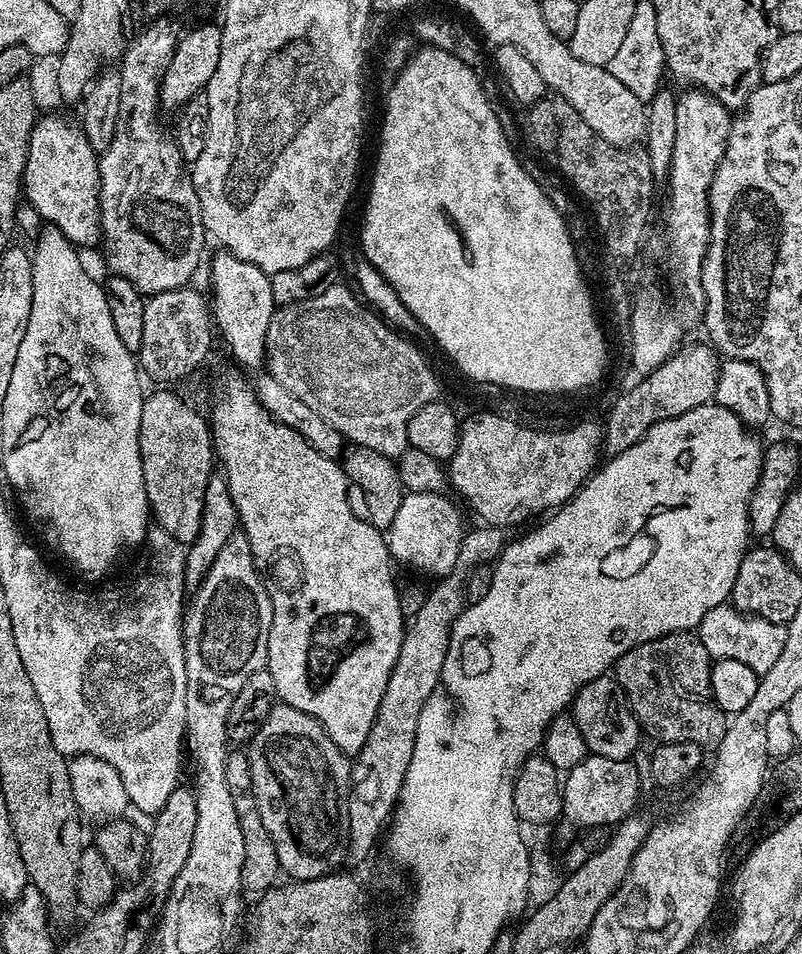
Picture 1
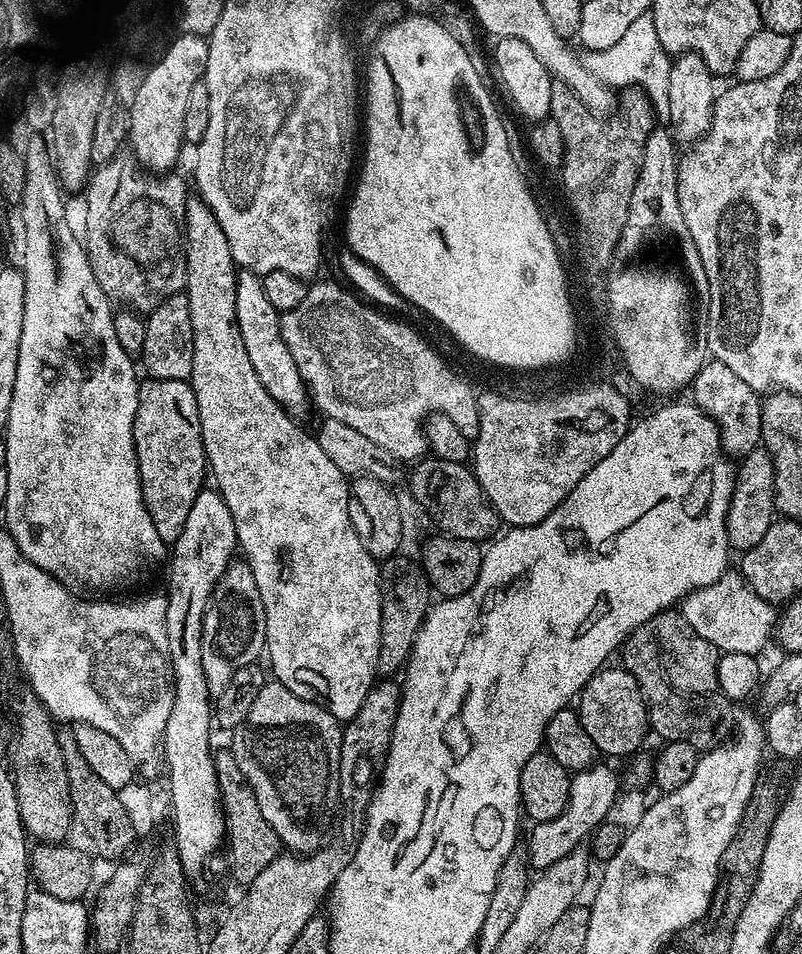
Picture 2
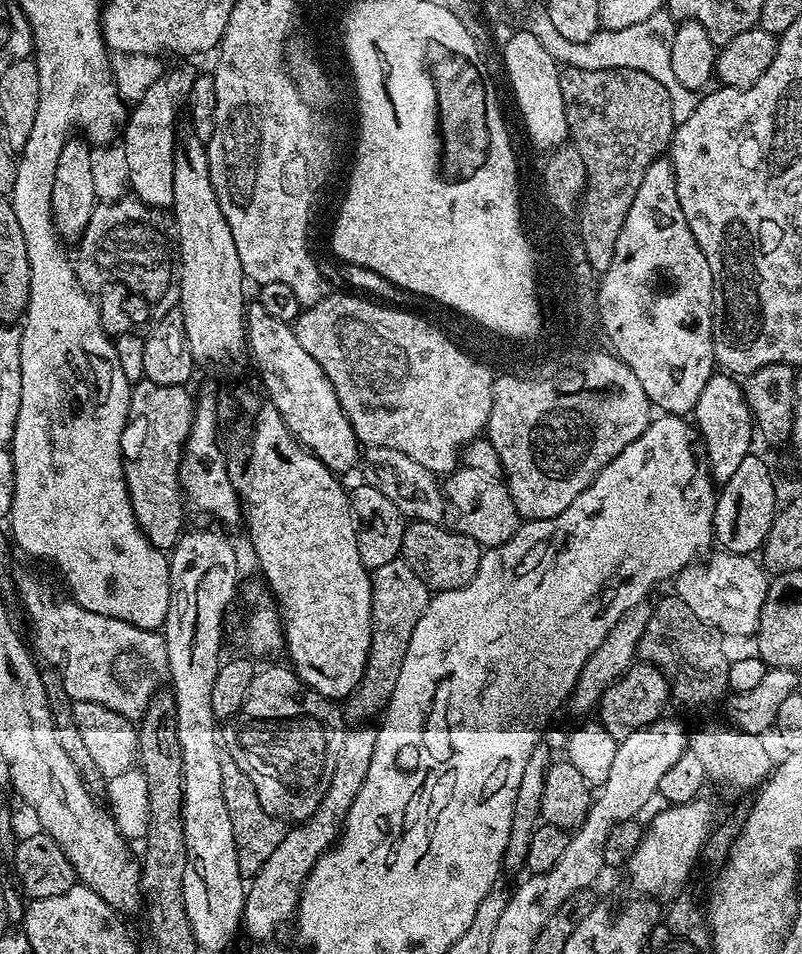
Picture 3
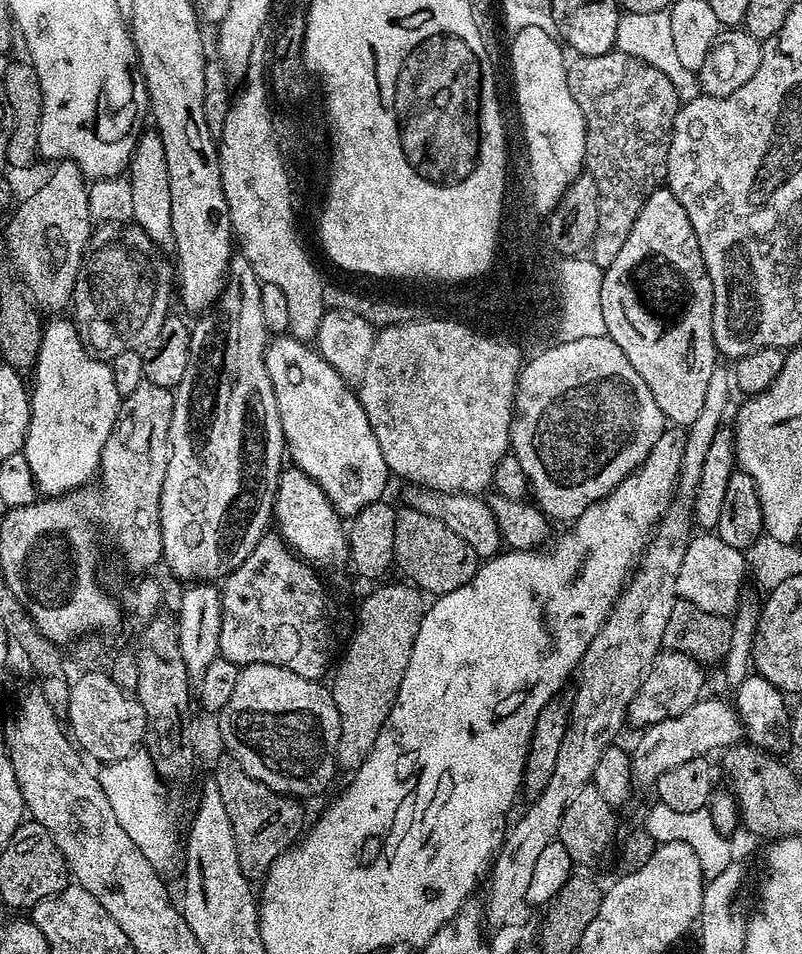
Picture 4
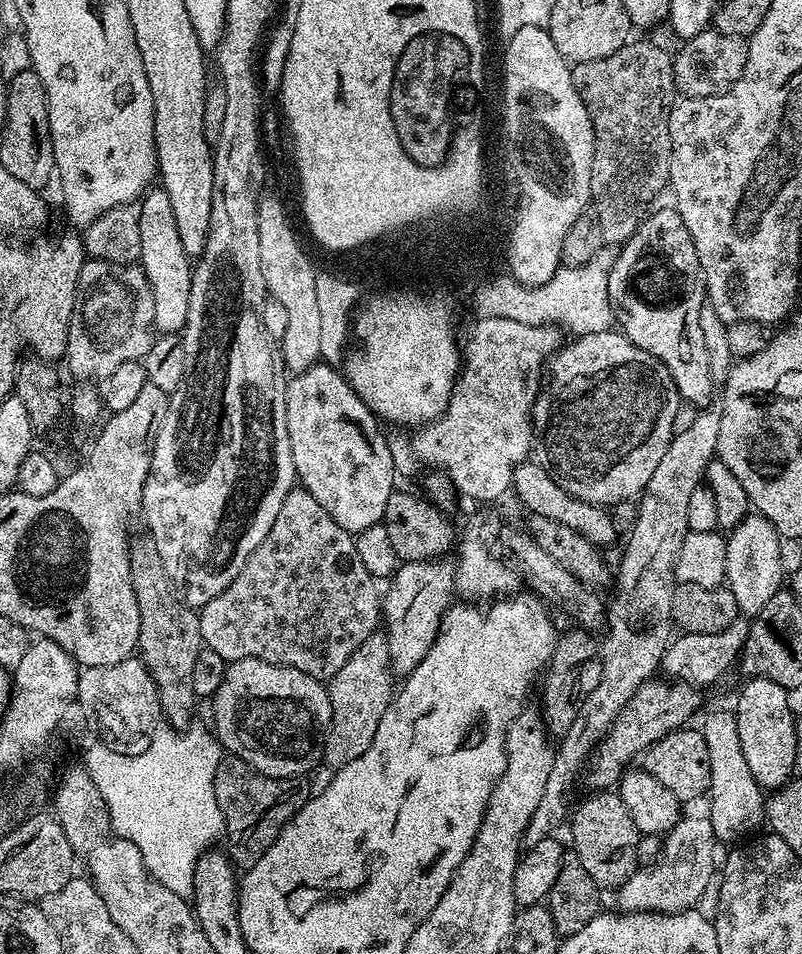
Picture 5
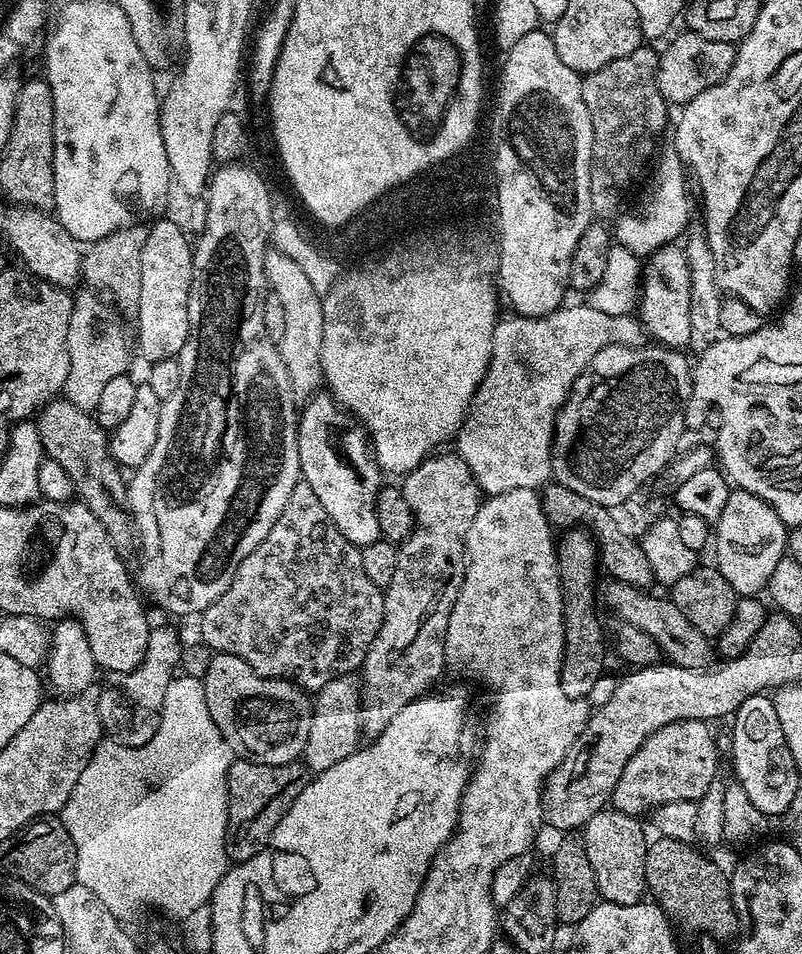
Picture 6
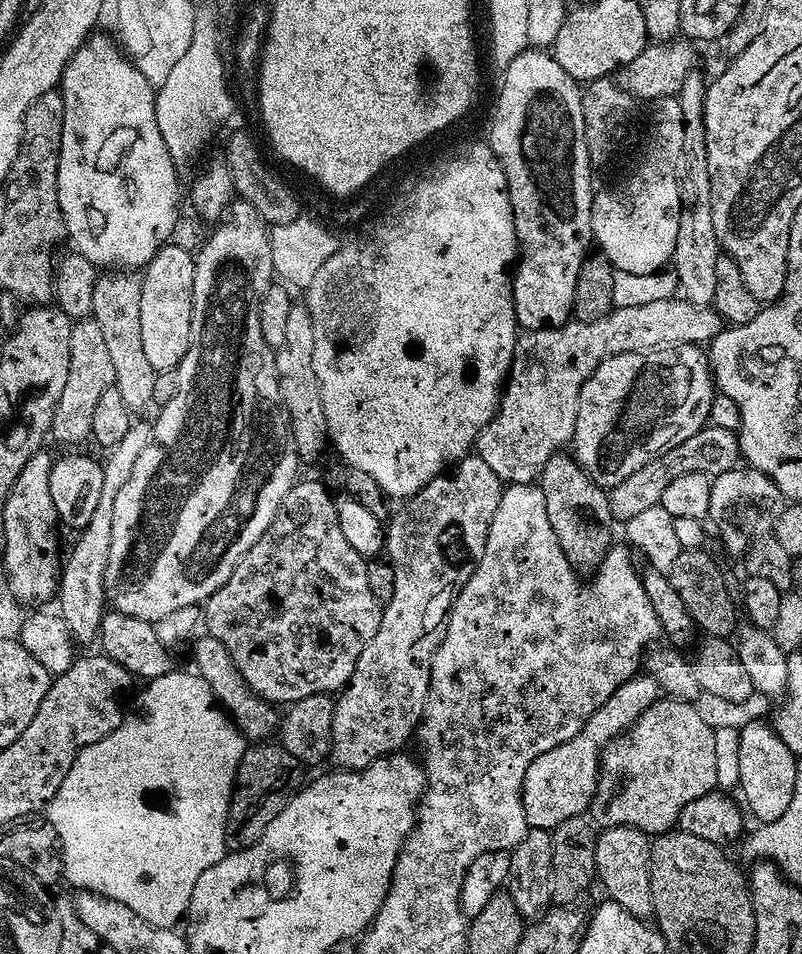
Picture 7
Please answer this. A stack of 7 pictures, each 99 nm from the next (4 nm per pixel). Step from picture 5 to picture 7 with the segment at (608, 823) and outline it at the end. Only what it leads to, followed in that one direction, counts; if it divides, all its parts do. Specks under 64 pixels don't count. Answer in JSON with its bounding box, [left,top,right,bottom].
[594,826,654,920]

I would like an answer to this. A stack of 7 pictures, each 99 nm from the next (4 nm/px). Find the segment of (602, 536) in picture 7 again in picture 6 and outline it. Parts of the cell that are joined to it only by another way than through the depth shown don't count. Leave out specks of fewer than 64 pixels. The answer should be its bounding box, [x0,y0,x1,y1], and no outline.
[556,526,604,700]

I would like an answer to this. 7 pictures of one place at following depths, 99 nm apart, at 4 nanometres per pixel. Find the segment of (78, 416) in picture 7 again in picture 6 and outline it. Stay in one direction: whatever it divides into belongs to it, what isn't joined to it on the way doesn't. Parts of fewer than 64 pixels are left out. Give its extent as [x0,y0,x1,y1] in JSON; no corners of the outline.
[62,290,129,413]

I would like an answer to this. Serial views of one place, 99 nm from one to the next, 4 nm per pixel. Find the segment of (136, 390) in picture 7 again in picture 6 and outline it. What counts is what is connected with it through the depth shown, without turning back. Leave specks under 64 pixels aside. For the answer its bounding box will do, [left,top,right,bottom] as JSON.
[82,226,145,314]

